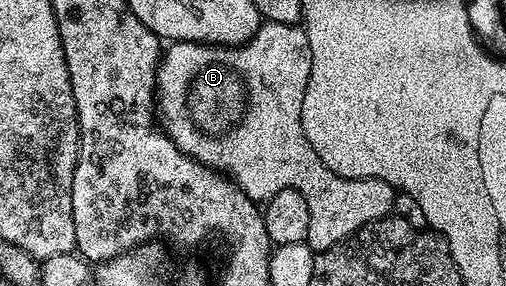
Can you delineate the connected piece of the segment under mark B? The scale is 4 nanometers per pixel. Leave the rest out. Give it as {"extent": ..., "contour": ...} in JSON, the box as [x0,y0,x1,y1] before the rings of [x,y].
{"extent":[156,22,396,253],"contour":[[[263,22],[259,26],[258,32],[250,40],[237,47],[220,47],[217,43],[180,43],[174,41],[165,48],[158,65],[156,111],[160,116],[161,126],[166,134],[183,153],[191,155],[197,163],[211,167],[215,173],[221,173],[223,176],[229,177],[255,203],[265,204],[266,200],[270,199],[280,189],[296,189],[300,193],[300,197],[304,197],[304,201],[308,201],[308,237],[306,243],[317,253],[327,251],[342,239],[356,234],[364,225],[391,214],[394,210],[396,188],[388,185],[388,181],[380,181],[379,179],[340,177],[336,173],[332,173],[332,169],[328,169],[328,165],[324,165],[324,161],[320,161],[316,149],[312,149],[312,145],[308,145],[308,137],[304,137],[304,129],[302,128],[302,106],[304,105],[304,89],[308,89],[308,77],[311,69],[312,49],[306,36],[306,28],[302,25]]]}

